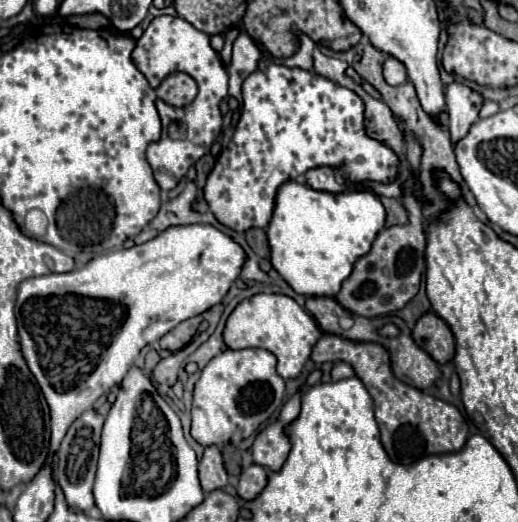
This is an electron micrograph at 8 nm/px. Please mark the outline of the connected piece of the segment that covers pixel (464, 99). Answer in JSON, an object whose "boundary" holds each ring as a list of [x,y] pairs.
{"boundary":[[[451,83],[445,89],[447,111],[449,111],[449,131],[451,131],[451,145],[457,145],[469,131],[469,127],[477,121],[479,107],[483,103],[481,95],[471,91],[465,85]]]}

